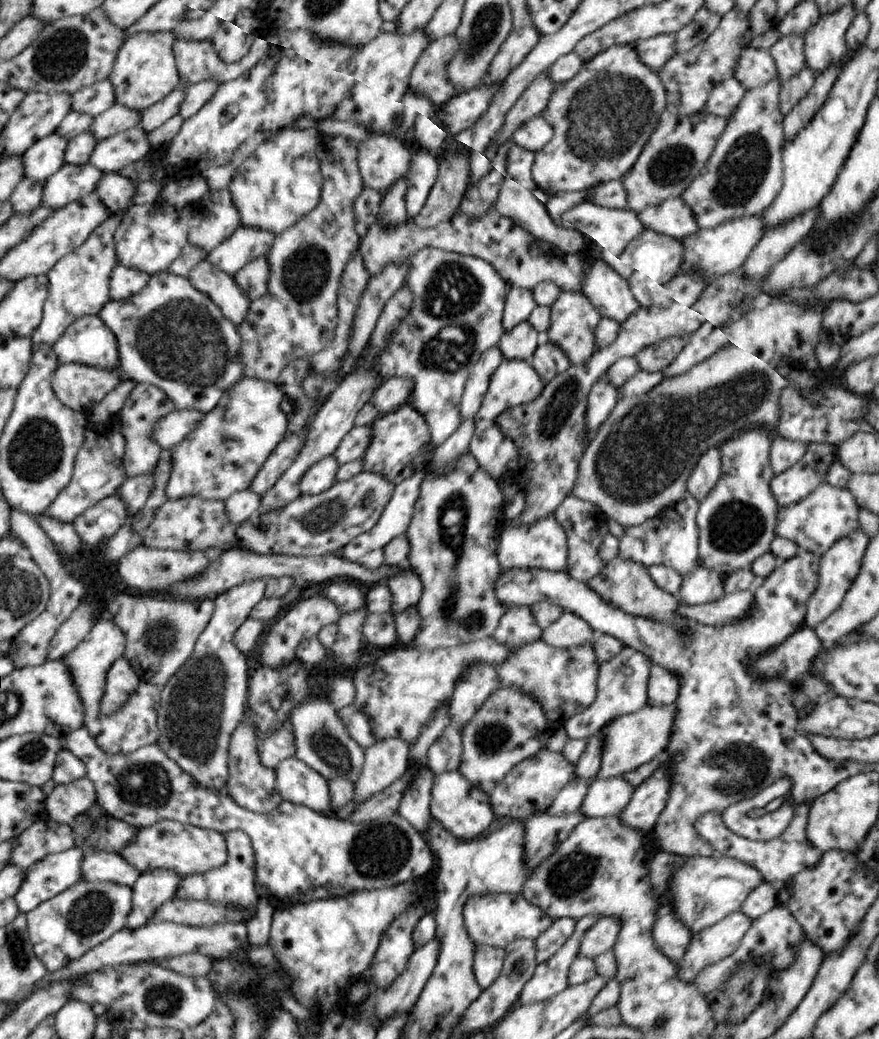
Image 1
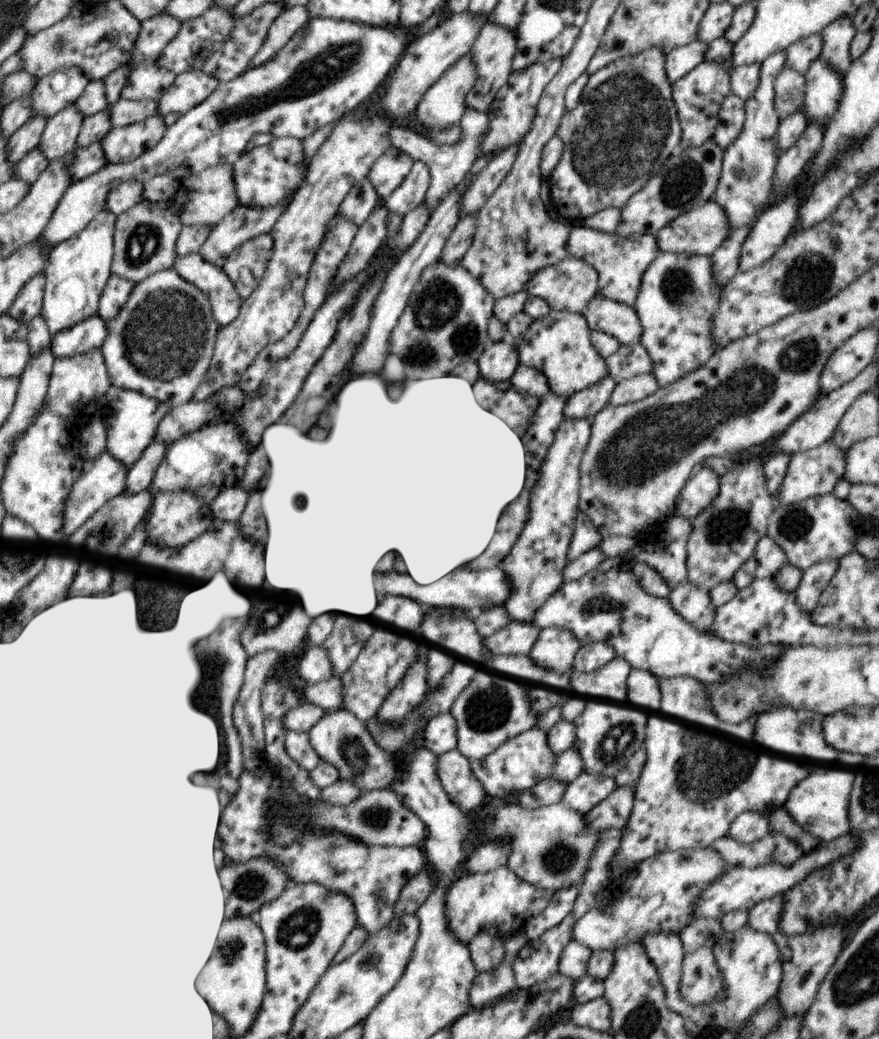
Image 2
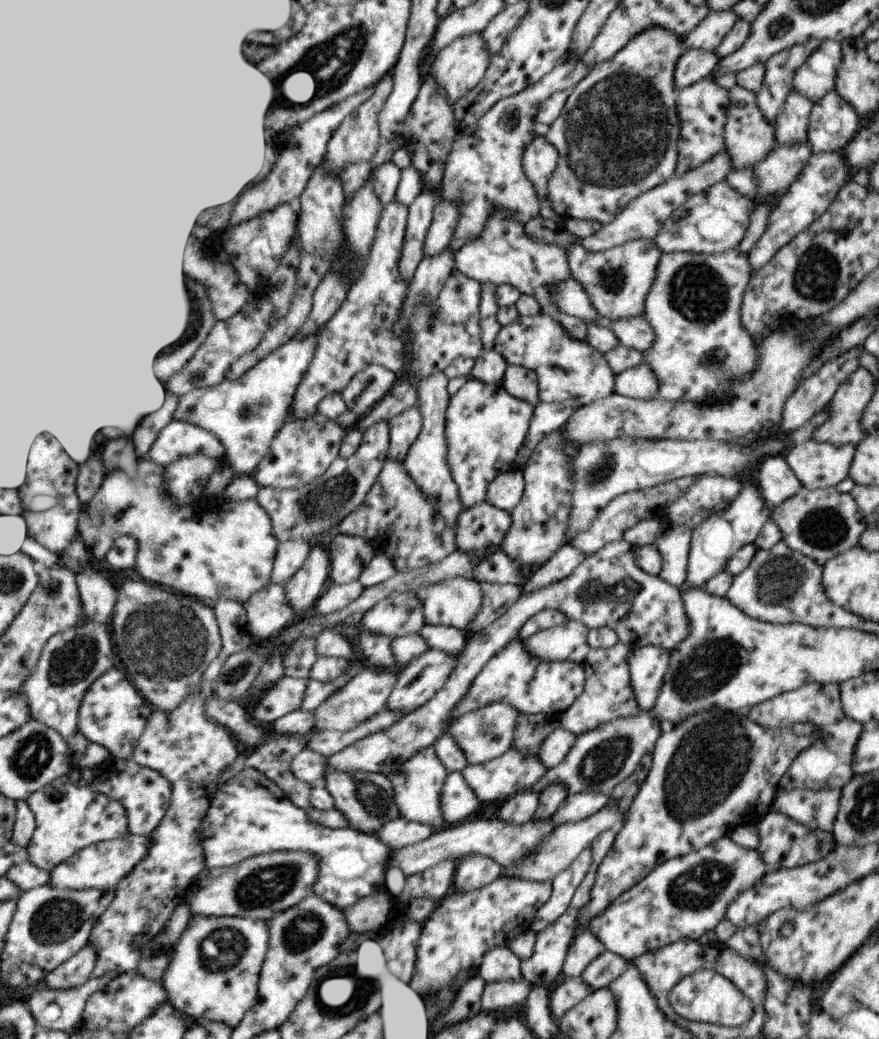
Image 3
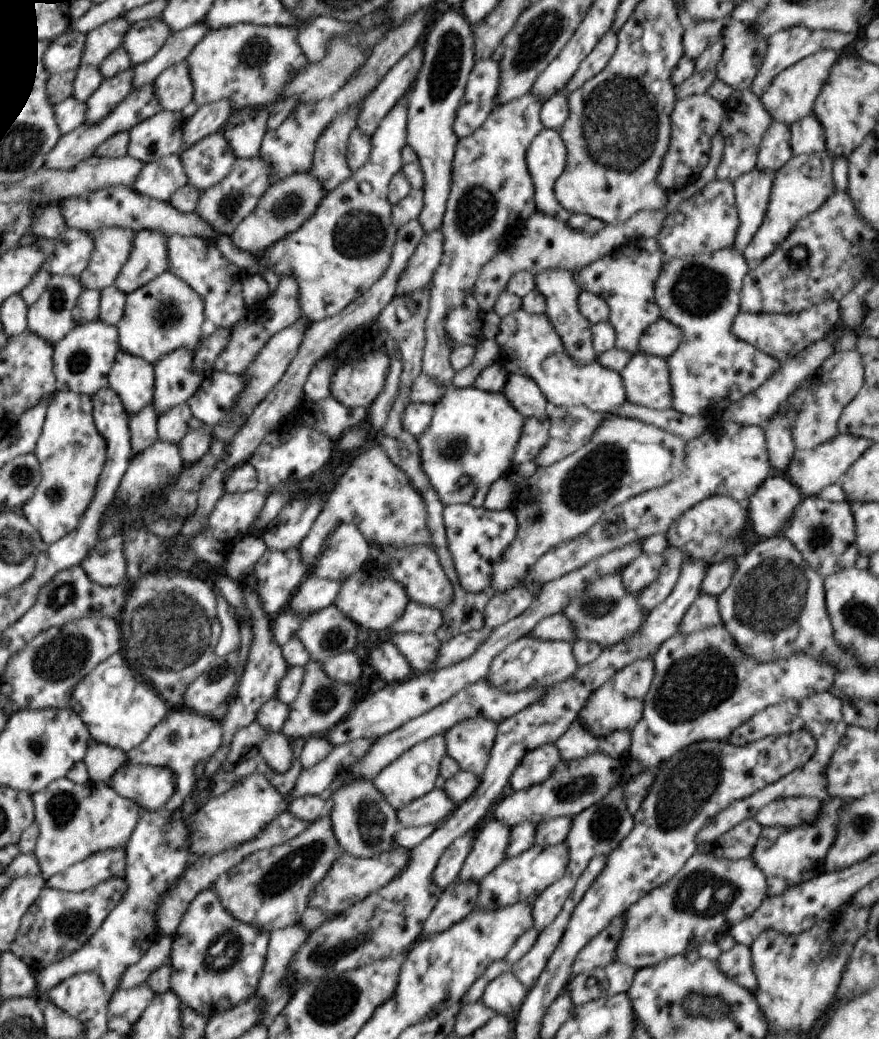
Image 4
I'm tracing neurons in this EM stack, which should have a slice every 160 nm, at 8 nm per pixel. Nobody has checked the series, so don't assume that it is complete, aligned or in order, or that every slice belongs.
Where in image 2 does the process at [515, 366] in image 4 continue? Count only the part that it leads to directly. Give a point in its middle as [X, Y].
[561, 345]

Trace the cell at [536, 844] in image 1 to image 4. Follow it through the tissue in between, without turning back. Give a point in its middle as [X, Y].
[456, 903]

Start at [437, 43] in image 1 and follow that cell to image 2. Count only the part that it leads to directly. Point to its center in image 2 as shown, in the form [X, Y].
[493, 52]

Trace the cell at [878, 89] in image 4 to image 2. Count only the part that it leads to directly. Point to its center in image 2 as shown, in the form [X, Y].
[837, 37]

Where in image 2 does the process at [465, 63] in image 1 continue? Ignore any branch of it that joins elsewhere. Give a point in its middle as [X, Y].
[508, 15]

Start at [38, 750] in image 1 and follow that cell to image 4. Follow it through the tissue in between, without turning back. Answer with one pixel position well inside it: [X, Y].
[37, 746]

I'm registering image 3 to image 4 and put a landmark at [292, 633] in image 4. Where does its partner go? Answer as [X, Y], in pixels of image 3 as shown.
[291, 650]

